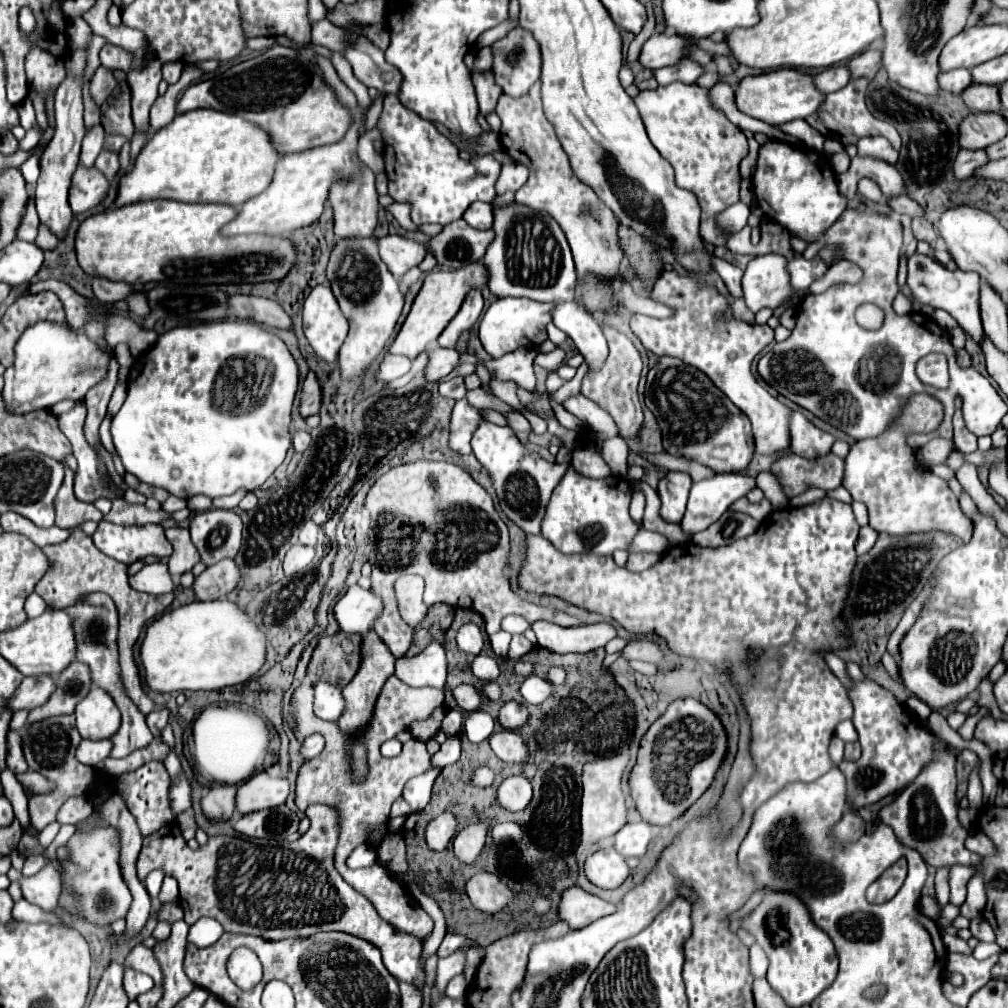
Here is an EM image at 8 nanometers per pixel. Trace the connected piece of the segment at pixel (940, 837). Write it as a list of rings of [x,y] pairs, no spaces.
[[[938,754],[938,758],[922,770],[922,774],[910,782],[904,790],[898,792],[898,796],[884,804],[882,810],[878,812],[880,820],[888,826],[892,826],[896,838],[900,840],[902,846],[918,850],[918,854],[926,860],[926,864],[934,868],[942,866],[970,866],[978,868],[974,876],[968,882],[968,898],[960,906],[962,916],[974,918],[982,914],[986,906],[986,888],[984,888],[984,868],[982,868],[982,856],[970,852],[964,846],[964,840],[968,836],[966,828],[958,820],[958,796],[956,796],[956,772],[954,772],[954,756],[952,754]]]

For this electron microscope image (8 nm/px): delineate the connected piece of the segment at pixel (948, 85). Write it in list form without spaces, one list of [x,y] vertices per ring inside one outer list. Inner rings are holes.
[[[958,68],[958,70],[950,70],[950,72],[940,74],[938,82],[940,82],[940,88],[944,92],[962,94],[972,84],[972,78],[970,78],[970,70],[968,68]]]

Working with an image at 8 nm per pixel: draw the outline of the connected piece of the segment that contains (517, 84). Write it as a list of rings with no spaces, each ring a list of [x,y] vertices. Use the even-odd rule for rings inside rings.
[[[514,26],[508,32],[508,36],[494,42],[490,48],[494,54],[492,74],[496,78],[496,84],[502,88],[502,92],[510,94],[512,98],[520,98],[522,94],[528,94],[530,86],[534,86],[534,82],[538,82],[542,74],[542,54],[540,54],[540,46],[536,38],[528,30]]]

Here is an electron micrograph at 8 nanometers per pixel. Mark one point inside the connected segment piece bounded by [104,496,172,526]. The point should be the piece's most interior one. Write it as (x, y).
(122, 513)

